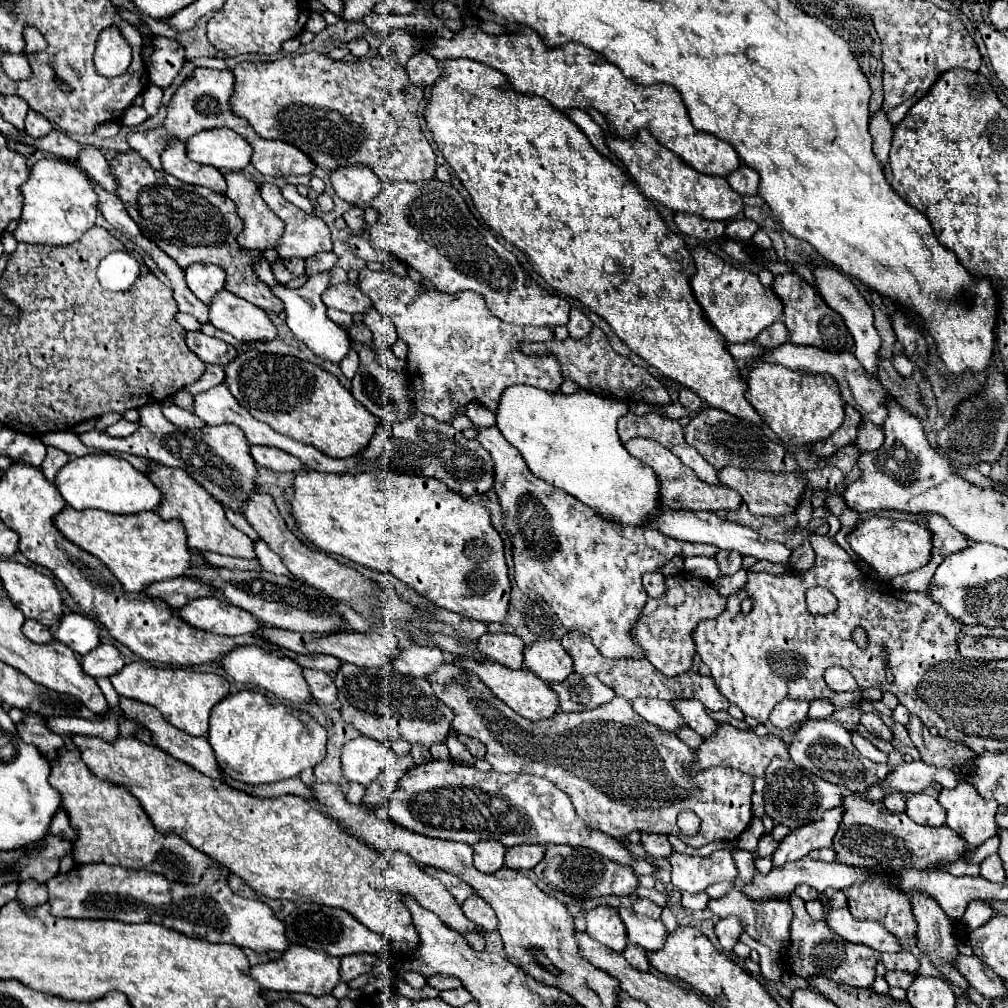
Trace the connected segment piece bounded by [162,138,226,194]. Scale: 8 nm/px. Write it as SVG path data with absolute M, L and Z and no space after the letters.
M170 138L164 152L162 152L162 166L166 174L172 174L174 178L186 182L186 184L198 184L212 188L220 194L226 192L226 182L220 170L208 166L208 164L196 164L194 160L188 160L186 154L186 142L178 138Z

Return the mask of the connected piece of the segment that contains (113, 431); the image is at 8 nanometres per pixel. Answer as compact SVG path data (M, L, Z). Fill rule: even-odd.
M120 420L120 422L116 422L116 424L112 424L112 426L108 426L106 428L106 432L110 434L110 436L130 436L130 434L134 434L138 430L138 424L134 424L134 422L128 422L128 420Z

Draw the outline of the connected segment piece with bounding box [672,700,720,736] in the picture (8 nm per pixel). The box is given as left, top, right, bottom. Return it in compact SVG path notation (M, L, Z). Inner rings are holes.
M674 700L672 706L686 718L688 726L700 736L710 736L720 724L706 714L704 704L700 704L698 700Z

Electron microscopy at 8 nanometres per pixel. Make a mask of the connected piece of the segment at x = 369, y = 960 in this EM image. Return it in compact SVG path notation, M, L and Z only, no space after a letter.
M350 954L342 958L340 964L340 976L344 982L350 982L362 974L372 972L372 966L376 962L374 954Z

